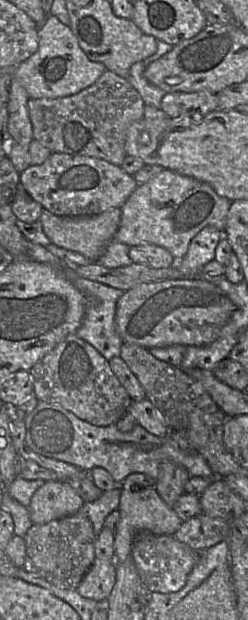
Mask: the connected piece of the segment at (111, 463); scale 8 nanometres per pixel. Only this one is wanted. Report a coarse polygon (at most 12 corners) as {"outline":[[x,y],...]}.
{"outline":[[39,400],[23,421],[31,450],[119,485],[161,464],[216,476],[199,453],[138,423],[121,432]]}

